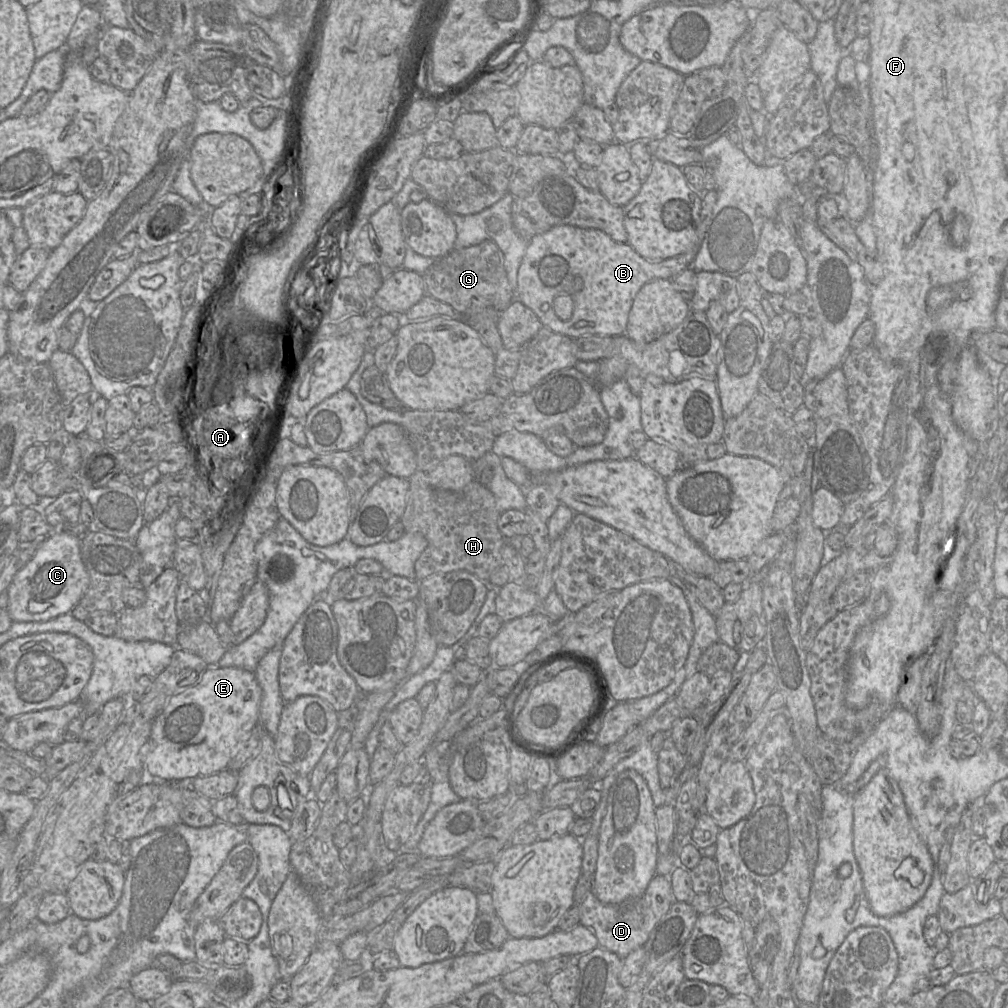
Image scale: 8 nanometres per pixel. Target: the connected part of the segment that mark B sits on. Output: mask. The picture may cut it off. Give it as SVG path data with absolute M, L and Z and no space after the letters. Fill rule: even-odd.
M716 190L704 192L701 201L701 236L697 244L685 253L661 261L649 261L640 256L627 242L618 243L599 229L579 228L571 225L558 225L535 235L529 242L526 254L518 270L517 299L530 308L540 319L544 327L555 333L578 339L587 335L617 337L626 334L629 314L634 299L640 289L650 281L657 279L672 280L687 269L698 252L710 216L717 200ZM581 277L583 287L575 290L575 279ZM559 296L569 296L573 302L573 317L569 321L561 320L555 313L554 300Z

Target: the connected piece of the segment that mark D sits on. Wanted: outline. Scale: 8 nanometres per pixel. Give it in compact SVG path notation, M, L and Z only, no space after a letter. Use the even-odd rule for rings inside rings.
M656 874L641 897L620 904L603 903L592 891L588 892L580 904L580 924L594 932L599 947L624 958L645 944L653 928L669 911L674 901L669 877Z

